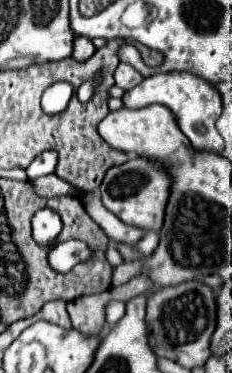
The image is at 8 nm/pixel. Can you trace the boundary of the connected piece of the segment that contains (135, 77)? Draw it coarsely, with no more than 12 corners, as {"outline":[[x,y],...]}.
{"outline":[[123,64],[113,72],[115,86],[131,90],[143,80],[133,66]]}

